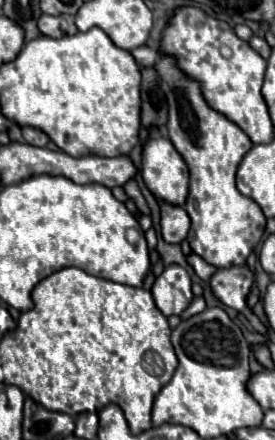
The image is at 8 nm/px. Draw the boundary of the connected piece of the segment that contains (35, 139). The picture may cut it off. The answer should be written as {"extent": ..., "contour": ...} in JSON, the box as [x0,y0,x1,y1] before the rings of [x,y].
{"extent":[22,127,50,147],"contour":[[[22,127],[22,135],[28,145],[36,145],[36,147],[46,147],[46,143],[50,141],[44,131],[34,129],[34,127]]]}

